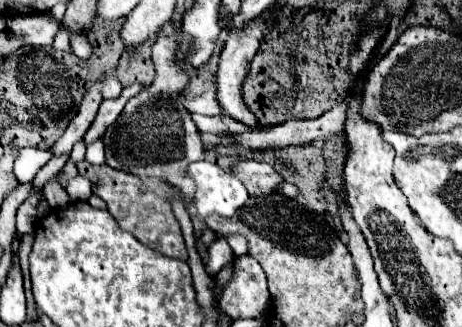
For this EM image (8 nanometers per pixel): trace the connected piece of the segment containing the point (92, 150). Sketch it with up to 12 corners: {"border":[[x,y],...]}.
{"border":[[103,139],[87,145],[91,163],[101,165],[105,161]]}

